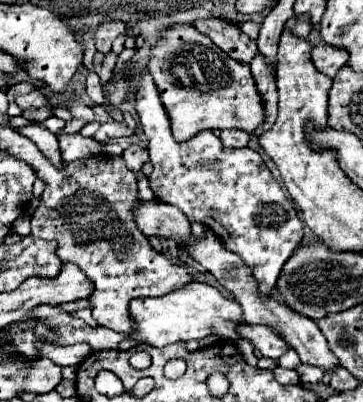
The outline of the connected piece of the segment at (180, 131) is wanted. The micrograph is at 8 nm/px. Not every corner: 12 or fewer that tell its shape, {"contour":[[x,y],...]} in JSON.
{"contour":[[171,25],[149,73],[177,141],[253,133],[265,103],[249,65]]}

